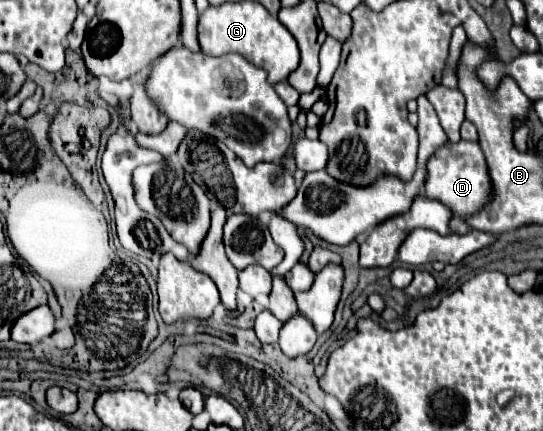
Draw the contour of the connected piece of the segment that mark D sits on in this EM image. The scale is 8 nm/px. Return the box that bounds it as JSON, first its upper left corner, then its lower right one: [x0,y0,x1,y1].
[425,139,491,233]

